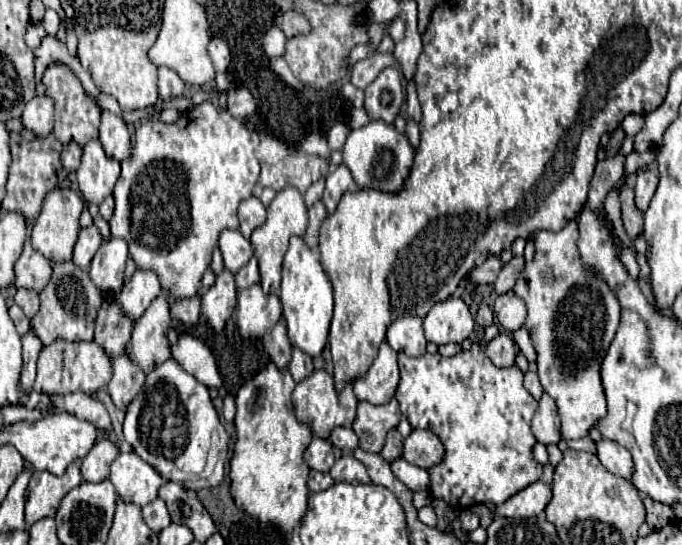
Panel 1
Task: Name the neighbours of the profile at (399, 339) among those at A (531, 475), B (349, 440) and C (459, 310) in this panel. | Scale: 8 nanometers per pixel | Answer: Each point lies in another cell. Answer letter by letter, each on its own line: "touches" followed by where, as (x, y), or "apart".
A: touches (411, 356)
B: apart
C: touches (423, 330)

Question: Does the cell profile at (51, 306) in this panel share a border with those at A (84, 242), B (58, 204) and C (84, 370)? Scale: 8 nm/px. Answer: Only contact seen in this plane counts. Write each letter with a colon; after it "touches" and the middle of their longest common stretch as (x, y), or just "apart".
A: touches (78, 266)
B: touches (62, 261)
C: touches (68, 341)

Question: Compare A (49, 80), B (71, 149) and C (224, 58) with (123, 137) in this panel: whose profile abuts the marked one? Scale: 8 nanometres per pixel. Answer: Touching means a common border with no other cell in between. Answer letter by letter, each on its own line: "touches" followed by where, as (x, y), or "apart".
A: touches (99, 123)
B: apart
C: apart

